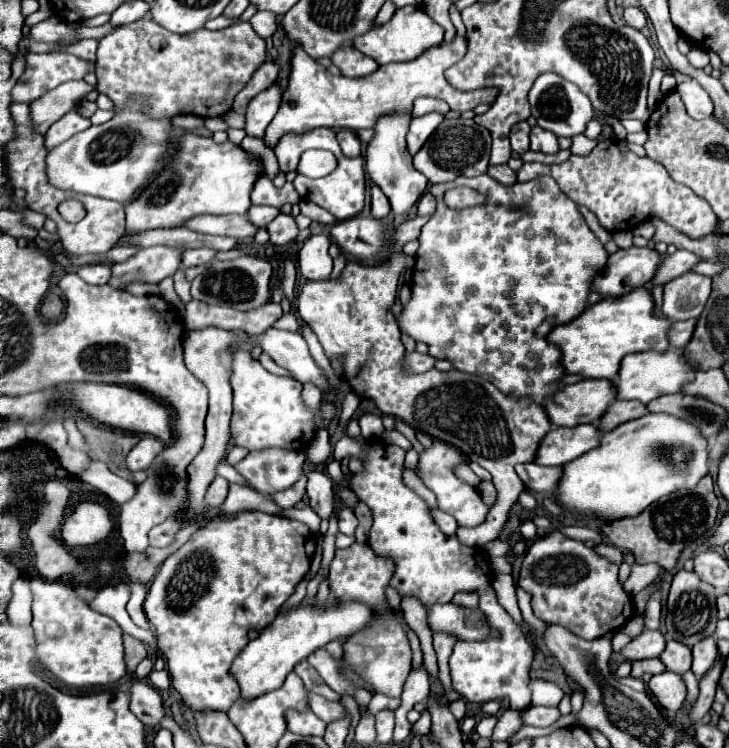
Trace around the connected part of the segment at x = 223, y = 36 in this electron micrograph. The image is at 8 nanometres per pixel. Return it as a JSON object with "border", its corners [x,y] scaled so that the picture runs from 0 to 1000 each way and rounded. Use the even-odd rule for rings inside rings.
{"border":[[[196,24],[185,32],[160,35],[147,48],[136,53],[130,96],[133,96],[133,120],[147,126],[158,136],[158,147],[169,144],[180,128],[196,126],[207,131],[204,150],[207,155],[240,155],[240,152],[267,152],[276,158],[306,155],[317,147],[325,123],[344,107],[347,96],[364,83],[366,64],[364,53],[350,45],[342,29],[320,32],[309,40],[289,43],[276,37],[273,43],[262,43],[257,48],[246,48],[218,37],[207,24]]]}

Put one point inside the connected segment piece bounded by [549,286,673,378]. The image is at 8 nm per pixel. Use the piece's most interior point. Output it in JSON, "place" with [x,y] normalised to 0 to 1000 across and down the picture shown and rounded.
{"place":[813,461]}

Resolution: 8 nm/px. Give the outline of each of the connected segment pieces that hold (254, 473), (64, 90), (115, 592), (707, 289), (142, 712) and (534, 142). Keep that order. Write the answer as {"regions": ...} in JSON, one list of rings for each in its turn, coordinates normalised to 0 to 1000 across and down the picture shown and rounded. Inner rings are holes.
{"regions":[[[[369,599],[366,604],[342,604],[322,626],[342,642],[342,647],[358,660],[374,660],[402,650],[416,634],[418,604],[383,604]]],[[[103,107],[89,110],[75,120],[59,126],[53,134],[43,136],[43,158],[48,160],[48,171],[53,171],[53,176],[62,179],[73,163],[78,163],[95,147],[106,144],[106,139],[125,120],[130,120],[130,115],[119,112],[117,107]]],[[[166,778],[166,781],[158,781],[158,783],[141,786],[141,789],[133,794],[133,799],[125,805],[125,813],[130,813],[133,818],[139,818],[139,821],[155,826],[155,829],[169,840],[169,845],[174,845],[174,848],[180,848],[182,853],[188,853],[188,856],[193,856],[193,858],[199,858],[199,861],[204,861],[204,853],[210,850],[210,845],[191,840],[191,837],[177,826],[177,821],[174,821],[174,816],[171,816],[177,799],[180,799],[180,786],[177,786],[177,781]]],[[[942,364],[912,380],[909,420],[915,425],[959,425],[975,393],[975,372]]],[[[185,909],[177,917],[177,947],[202,971],[202,976],[215,976],[221,960],[226,957],[218,925],[199,909]]],[[[731,168],[728,171],[728,201],[745,203],[745,206],[764,206],[770,198],[759,176],[745,174],[742,168]]]]}

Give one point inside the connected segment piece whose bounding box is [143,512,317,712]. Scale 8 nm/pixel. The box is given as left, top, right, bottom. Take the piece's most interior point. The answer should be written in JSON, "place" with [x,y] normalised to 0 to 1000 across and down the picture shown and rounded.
{"place":[320,769]}

